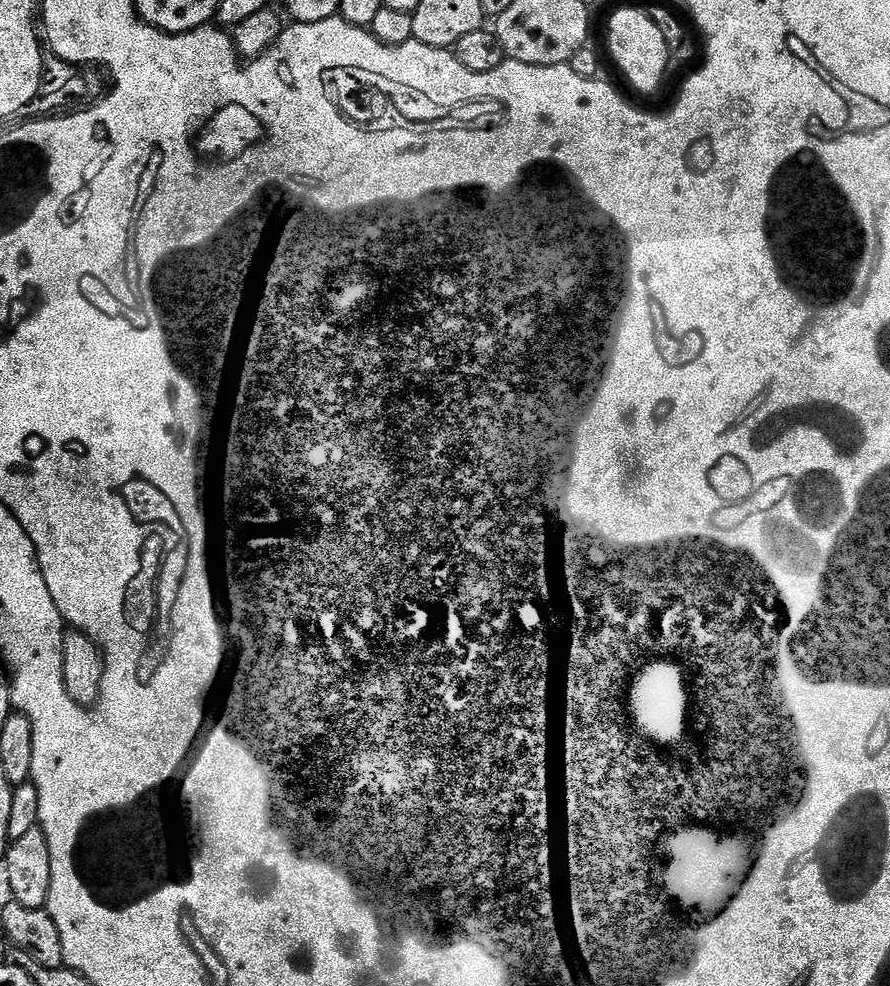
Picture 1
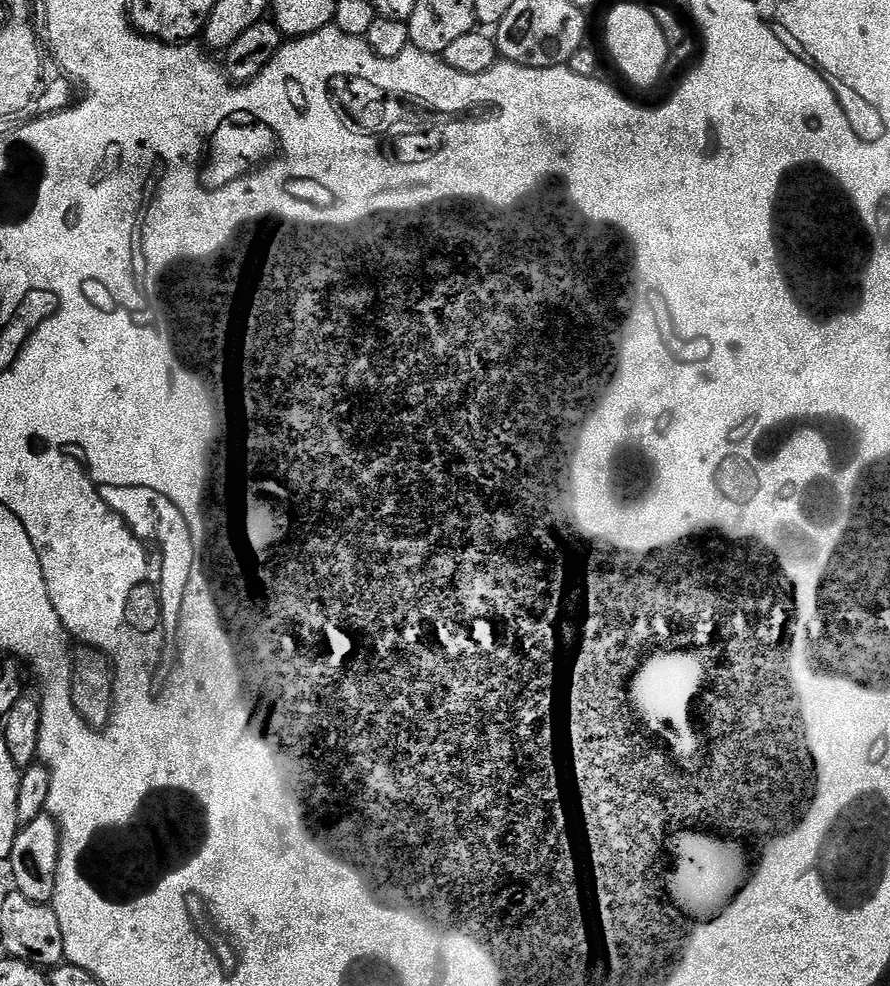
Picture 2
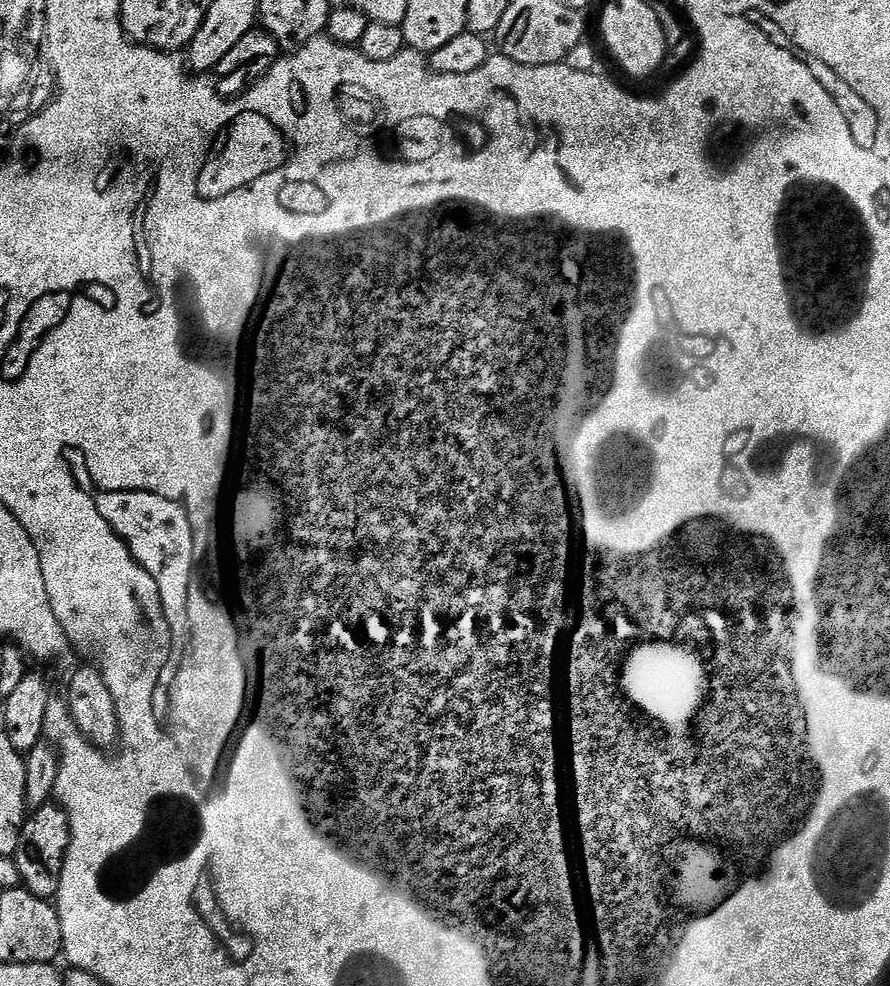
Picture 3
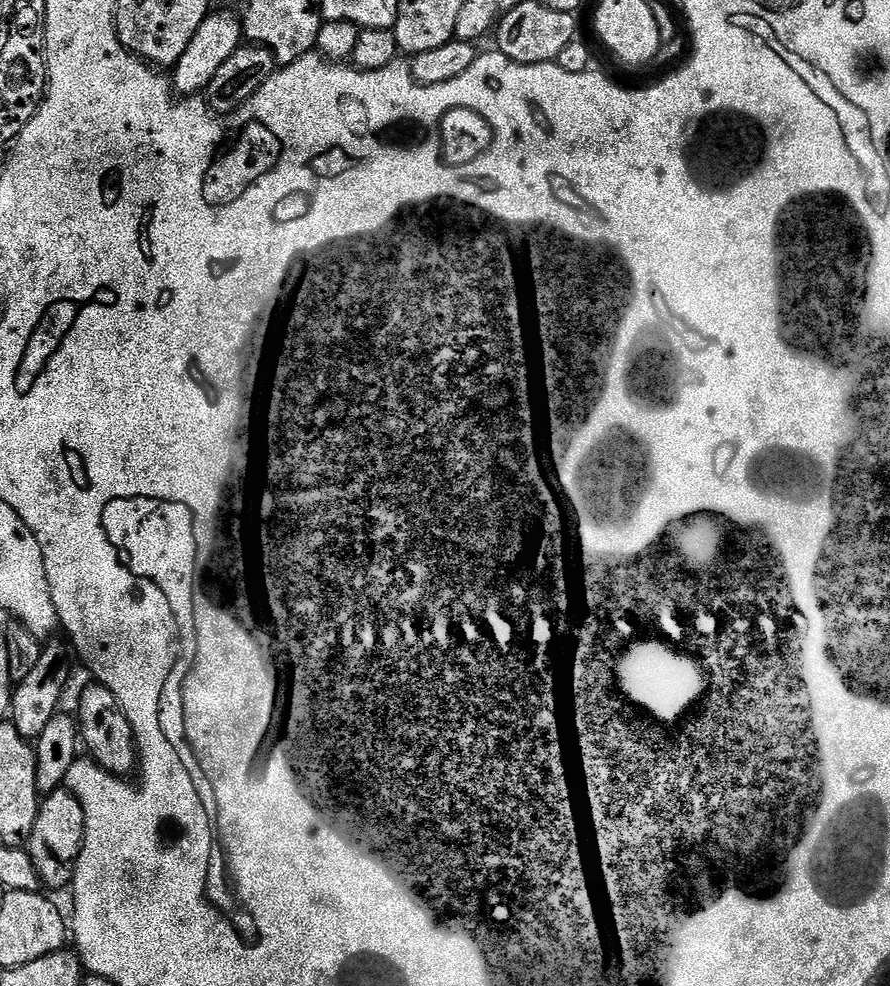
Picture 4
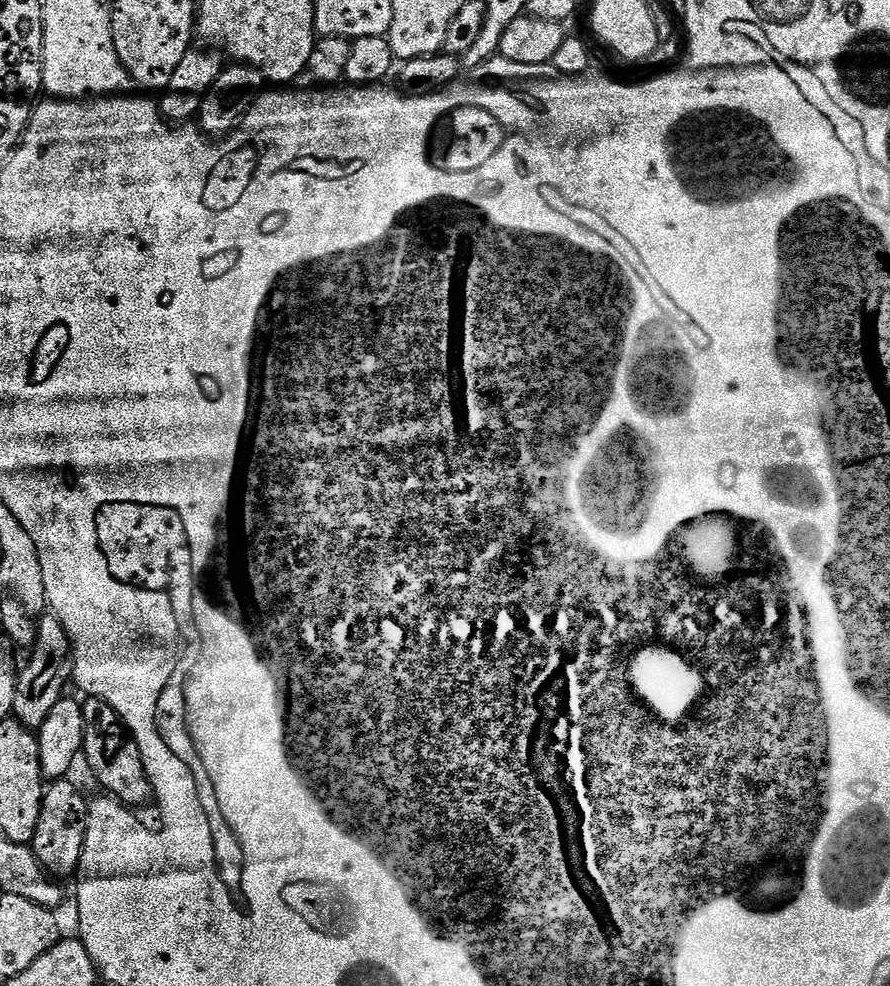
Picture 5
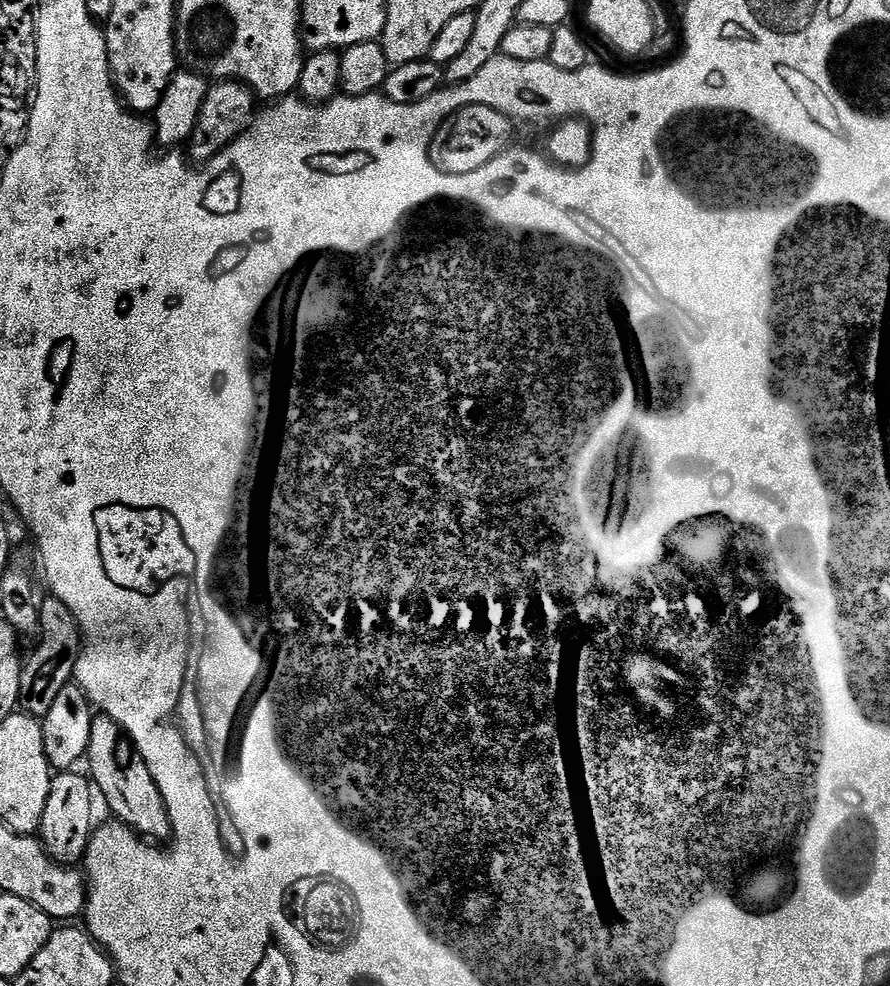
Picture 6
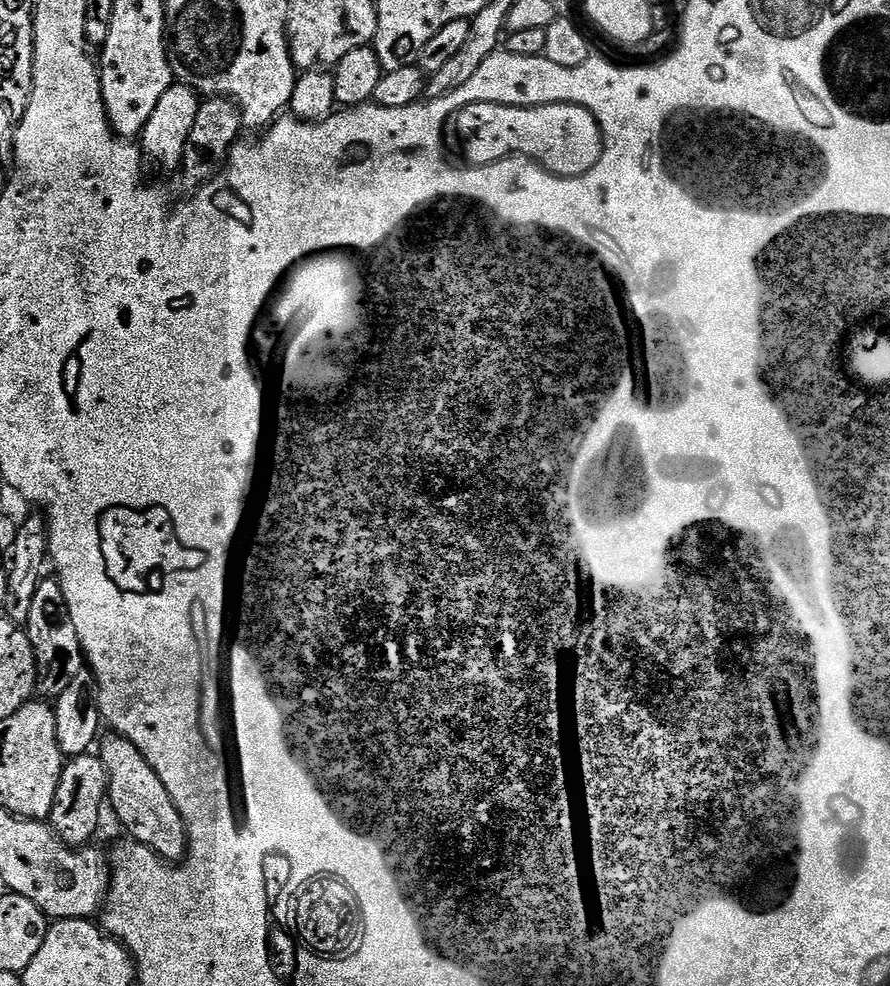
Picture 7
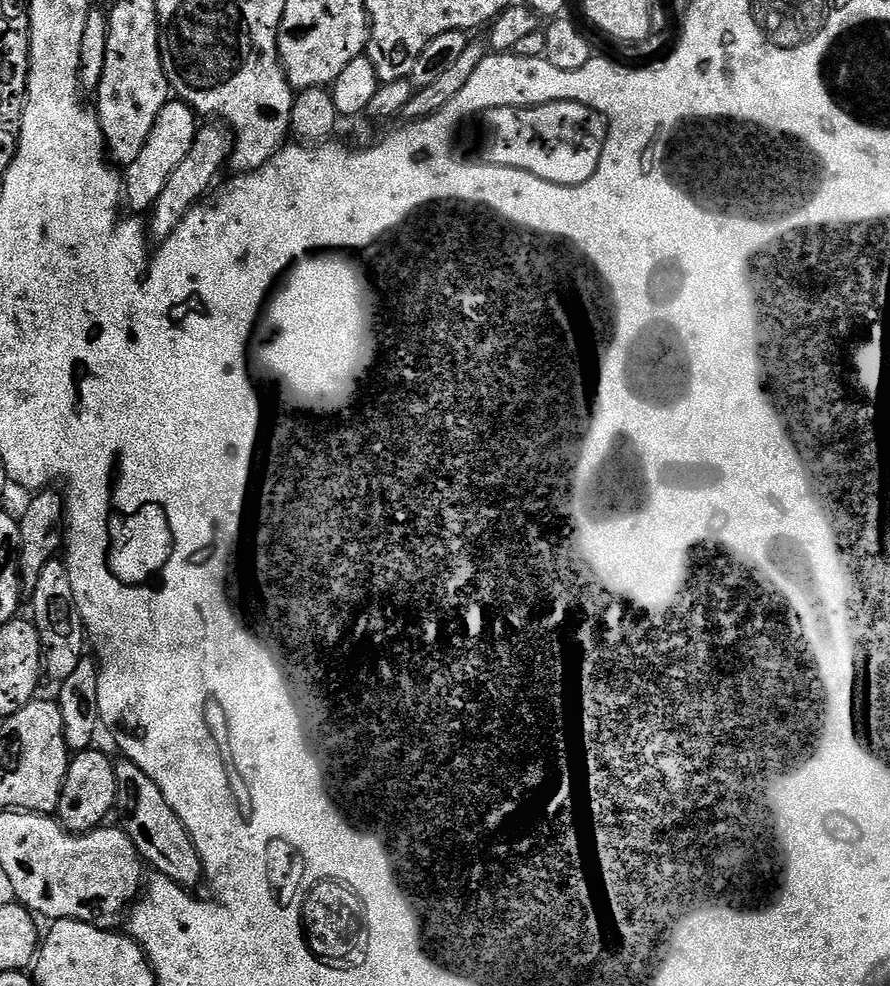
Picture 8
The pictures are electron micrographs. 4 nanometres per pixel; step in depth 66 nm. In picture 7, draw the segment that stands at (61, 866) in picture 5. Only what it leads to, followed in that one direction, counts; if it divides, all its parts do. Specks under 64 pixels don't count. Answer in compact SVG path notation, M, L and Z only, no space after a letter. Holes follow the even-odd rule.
M85 754L71 757L65 763L58 794L54 794L54 806L50 817L50 827L56 836L68 847L81 849L91 845L100 828L100 811L106 808L108 800L108 775L99 755Z

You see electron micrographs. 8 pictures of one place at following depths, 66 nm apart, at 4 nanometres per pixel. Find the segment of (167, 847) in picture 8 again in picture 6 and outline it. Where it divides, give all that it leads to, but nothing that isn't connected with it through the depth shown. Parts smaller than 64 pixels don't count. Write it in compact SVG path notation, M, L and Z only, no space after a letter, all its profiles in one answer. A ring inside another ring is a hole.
M100 718L90 732L87 762L92 763L90 779L102 795L108 799L108 808L119 823L128 825L133 832L156 842L164 842L172 835L172 819L166 810L166 802L156 785L150 766L140 756L131 736L113 720Z

